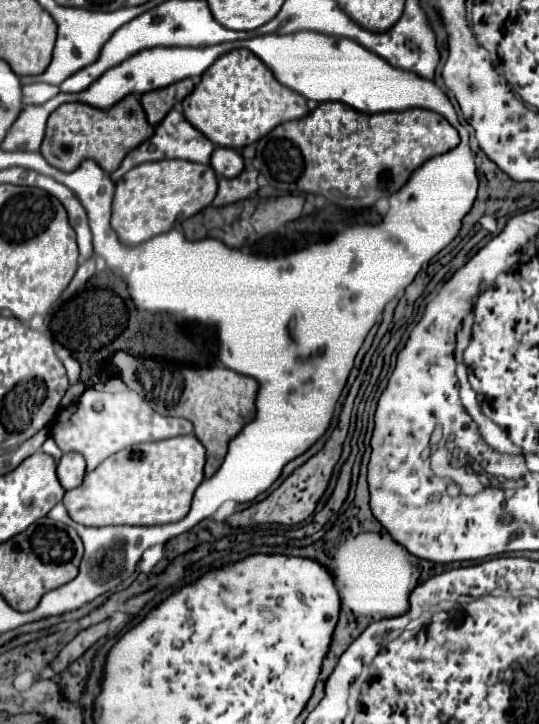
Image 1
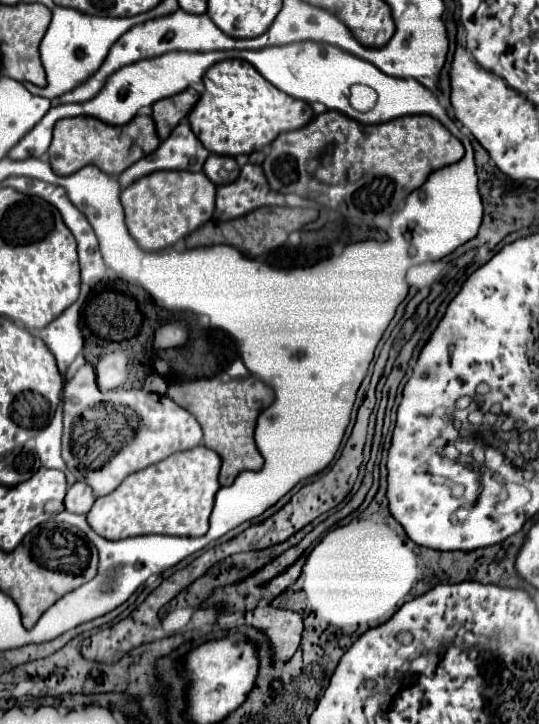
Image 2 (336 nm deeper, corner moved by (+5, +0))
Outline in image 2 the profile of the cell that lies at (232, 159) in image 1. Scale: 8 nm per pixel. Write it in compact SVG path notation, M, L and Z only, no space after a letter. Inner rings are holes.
M209 155L203 165L203 173L219 187L235 181L239 177L239 165L235 157L229 155Z

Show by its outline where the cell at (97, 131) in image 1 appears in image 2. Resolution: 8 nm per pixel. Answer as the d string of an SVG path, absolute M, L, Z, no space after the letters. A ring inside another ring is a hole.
M147 115L133 117L127 125L107 125L95 117L71 117L55 123L53 141L49 147L49 163L57 175L71 175L85 165L95 165L103 173L119 175L129 165L149 155L159 147L155 123Z

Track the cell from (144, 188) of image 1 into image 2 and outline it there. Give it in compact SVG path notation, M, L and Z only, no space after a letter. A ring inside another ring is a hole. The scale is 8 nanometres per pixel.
M157 171L137 179L121 191L125 223L131 237L145 251L157 251L175 245L193 229L211 219L217 187L203 175L191 171ZM157 199L157 201L151 201Z

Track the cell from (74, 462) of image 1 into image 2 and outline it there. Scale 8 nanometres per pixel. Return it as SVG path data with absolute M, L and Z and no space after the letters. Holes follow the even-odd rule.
M77 481L69 487L65 495L65 509L71 513L87 513L95 501L95 495L91 487L85 481Z

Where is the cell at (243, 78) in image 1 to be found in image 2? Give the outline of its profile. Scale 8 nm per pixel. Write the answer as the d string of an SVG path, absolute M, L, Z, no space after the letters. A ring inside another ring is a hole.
M243 59L219 61L203 75L205 93L189 113L193 133L207 151L217 155L249 155L269 145L279 133L301 129L313 119L309 103L293 99L273 87L261 73Z

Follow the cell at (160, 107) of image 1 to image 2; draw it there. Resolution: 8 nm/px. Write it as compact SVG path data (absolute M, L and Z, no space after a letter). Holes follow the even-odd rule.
M189 87L173 97L159 99L157 103L153 103L153 121L157 127L159 139L165 139L171 133L171 129L191 111L197 99L199 99L199 93L193 87Z

